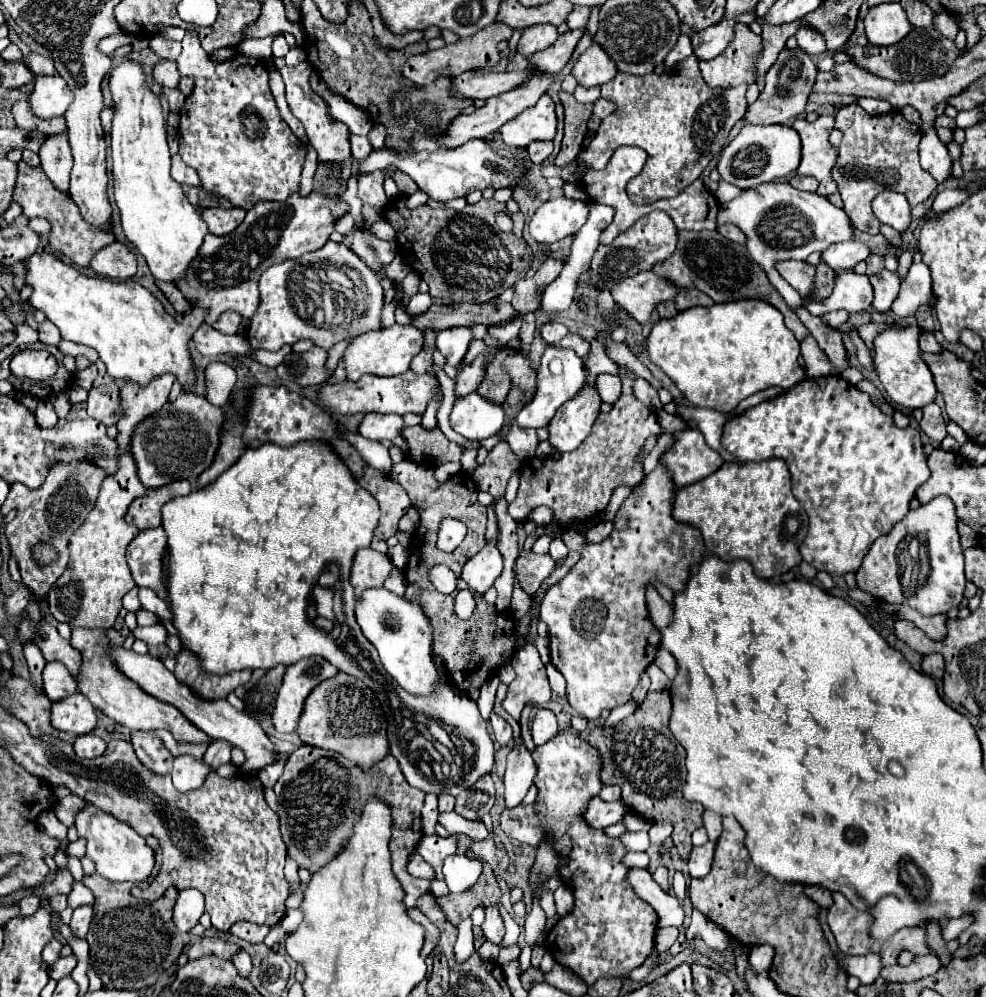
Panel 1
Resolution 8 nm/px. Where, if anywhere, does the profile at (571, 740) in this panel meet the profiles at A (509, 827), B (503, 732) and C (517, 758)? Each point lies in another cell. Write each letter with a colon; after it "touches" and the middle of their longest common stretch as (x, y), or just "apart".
A: touches (539, 818)
B: apart
C: touches (535, 765)

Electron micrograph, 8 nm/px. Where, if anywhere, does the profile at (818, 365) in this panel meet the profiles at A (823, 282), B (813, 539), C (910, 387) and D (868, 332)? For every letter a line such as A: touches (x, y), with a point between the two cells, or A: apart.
A: apart
B: touches (821, 376)
C: apart
D: apart

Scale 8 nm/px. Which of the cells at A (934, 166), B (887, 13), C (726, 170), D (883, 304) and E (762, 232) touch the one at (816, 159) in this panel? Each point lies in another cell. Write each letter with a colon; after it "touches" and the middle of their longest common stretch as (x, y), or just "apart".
A: apart
B: apart
C: touches (801, 146)
D: apart
E: touches (821, 194)

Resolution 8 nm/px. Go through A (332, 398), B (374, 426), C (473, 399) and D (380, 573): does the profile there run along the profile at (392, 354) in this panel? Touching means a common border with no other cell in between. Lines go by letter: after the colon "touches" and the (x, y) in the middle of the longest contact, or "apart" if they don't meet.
A: touches (376, 374)
B: apart
C: apart
D: apart

